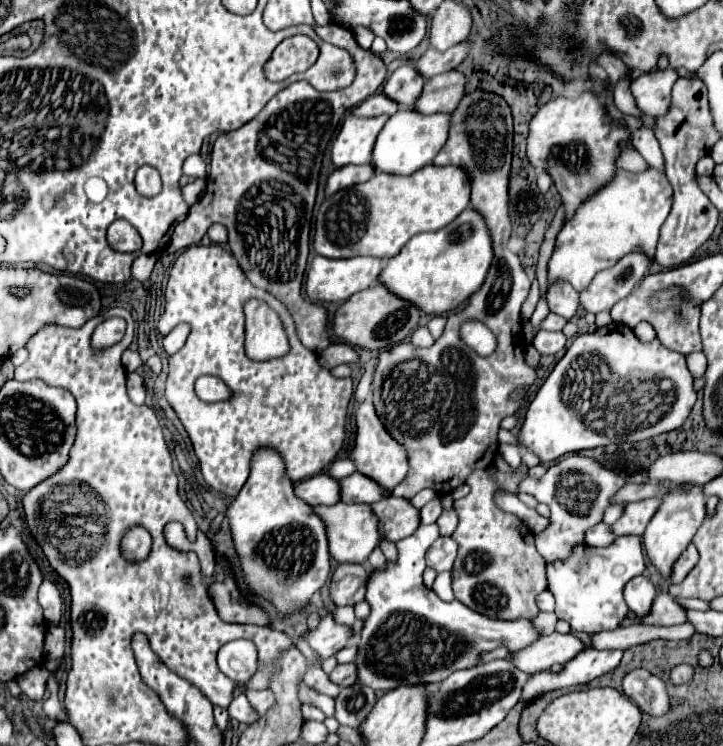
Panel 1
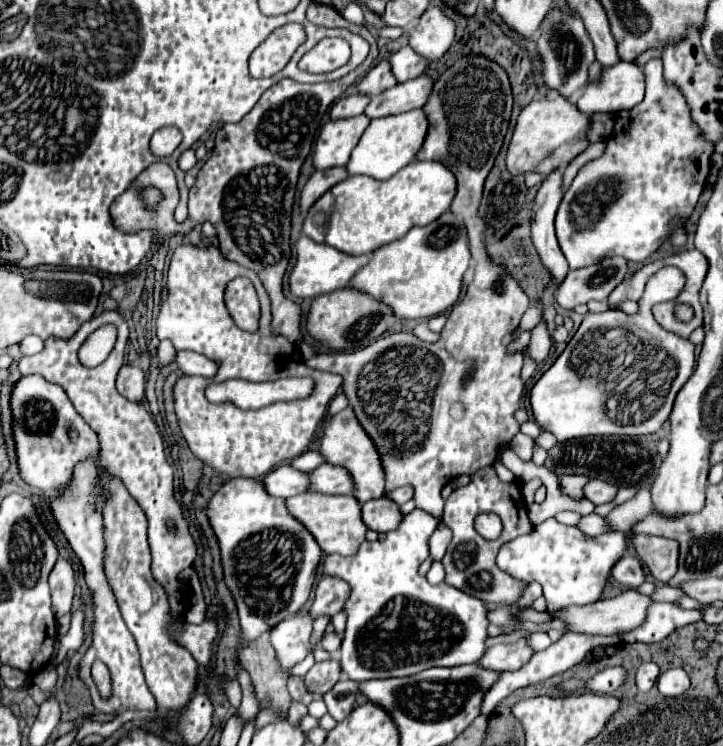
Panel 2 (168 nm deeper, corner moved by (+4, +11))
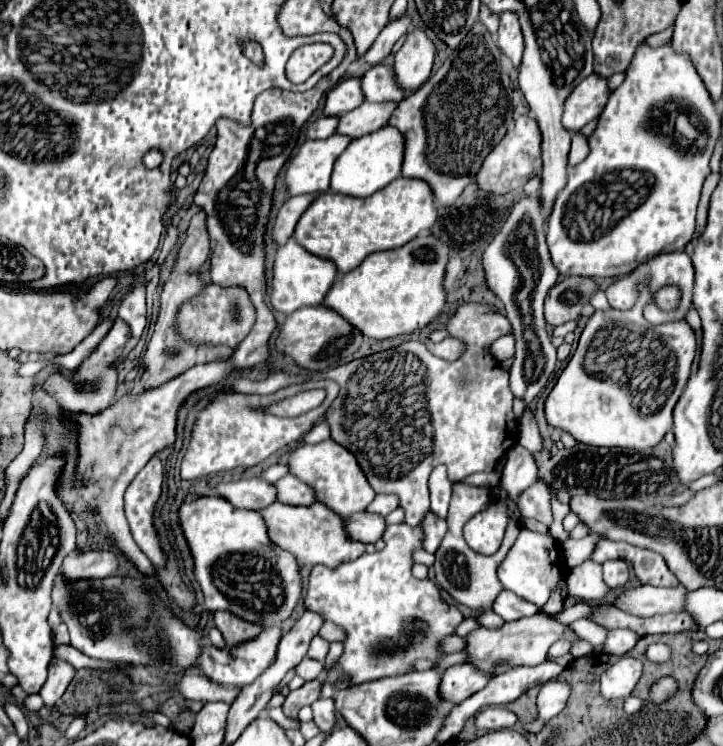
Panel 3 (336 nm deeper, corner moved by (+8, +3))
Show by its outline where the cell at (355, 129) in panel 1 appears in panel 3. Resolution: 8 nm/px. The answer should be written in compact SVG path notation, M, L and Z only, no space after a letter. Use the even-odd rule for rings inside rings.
M330 136L326 140L308 140L286 162L288 196L322 194L330 186L330 174L336 158L350 144L348 136Z

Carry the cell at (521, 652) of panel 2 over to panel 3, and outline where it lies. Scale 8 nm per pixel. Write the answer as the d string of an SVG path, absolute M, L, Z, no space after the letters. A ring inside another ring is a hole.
M454 664L442 676L440 698L450 704L460 704L464 698L482 690L488 680L490 676L478 672L472 664Z

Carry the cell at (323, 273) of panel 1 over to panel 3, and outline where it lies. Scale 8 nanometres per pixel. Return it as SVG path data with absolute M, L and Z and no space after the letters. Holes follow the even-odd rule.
M290 238L284 246L278 248L274 258L270 304L276 312L282 312L282 314L292 314L302 306L318 306L324 300L326 292L330 290L334 278L336 278L334 264L322 258L314 258L310 252L298 246L294 238Z

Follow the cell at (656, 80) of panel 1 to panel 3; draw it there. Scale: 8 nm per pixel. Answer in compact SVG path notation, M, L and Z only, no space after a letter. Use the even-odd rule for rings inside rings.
M594 74L588 76L566 98L562 126L572 134L578 132L582 126L586 126L588 122L592 122L602 114L608 96L610 90L606 86L606 78L598 78Z

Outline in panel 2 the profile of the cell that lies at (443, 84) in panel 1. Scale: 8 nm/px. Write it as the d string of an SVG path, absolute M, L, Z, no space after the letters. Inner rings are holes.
M426 74L402 82L378 96L372 96L372 102L368 104L364 114L370 118L380 118L390 114L402 114L414 108L424 108L426 98L430 98L430 88L434 88L434 78Z

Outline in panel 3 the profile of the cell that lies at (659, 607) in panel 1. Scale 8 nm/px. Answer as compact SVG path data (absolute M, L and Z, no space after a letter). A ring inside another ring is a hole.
M534 614L530 618L522 618L516 622L504 622L500 628L476 628L466 636L466 654L468 654L468 662L472 662L478 670L490 674L490 676L498 676L502 672L506 672L508 668L514 666L536 666L542 664L546 660L548 648L560 640L574 640L574 632L564 626L558 624L550 614Z

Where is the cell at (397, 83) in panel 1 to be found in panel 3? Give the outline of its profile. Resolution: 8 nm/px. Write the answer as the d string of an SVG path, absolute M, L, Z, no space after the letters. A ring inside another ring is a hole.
M348 78L338 82L326 96L326 104L322 114L326 116L342 116L344 112L350 112L358 108L364 102L362 90L360 90L360 80L358 78Z

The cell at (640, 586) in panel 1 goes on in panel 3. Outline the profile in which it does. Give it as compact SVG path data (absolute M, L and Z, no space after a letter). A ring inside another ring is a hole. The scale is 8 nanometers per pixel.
M606 560L604 568L604 582L610 588L622 588L628 580L628 564L624 560Z

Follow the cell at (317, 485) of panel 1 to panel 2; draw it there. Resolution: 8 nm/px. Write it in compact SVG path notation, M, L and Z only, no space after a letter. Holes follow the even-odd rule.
M290 464L278 466L274 472L264 476L264 486L272 496L290 498L310 490L310 480L306 480L306 472L298 472Z

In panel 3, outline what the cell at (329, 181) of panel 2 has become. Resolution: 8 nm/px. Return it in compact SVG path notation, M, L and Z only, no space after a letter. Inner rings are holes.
M294 196L294 198L288 198L284 202L284 206L280 208L276 220L274 220L274 226L272 226L272 240L276 246L282 246L286 244L286 240L294 234L294 228L298 224L298 218L304 214L304 210L310 206L310 202L314 200L316 196Z

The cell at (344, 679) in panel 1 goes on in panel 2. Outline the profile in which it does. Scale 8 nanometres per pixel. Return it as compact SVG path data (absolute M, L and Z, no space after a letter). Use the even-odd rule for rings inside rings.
M326 660L326 662L316 662L310 668L310 672L304 676L304 684L314 694L316 692L326 694L340 678L342 678L342 668L338 660Z

